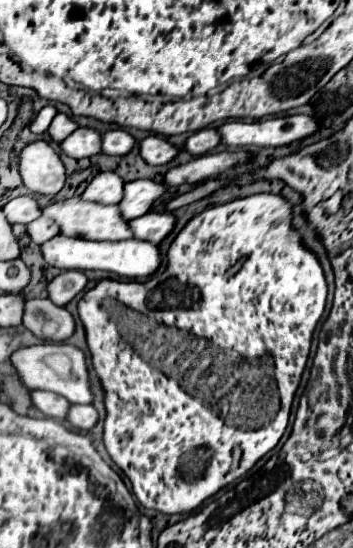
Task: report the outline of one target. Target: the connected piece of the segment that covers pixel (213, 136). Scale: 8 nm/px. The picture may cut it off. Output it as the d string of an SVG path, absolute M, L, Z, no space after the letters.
M203 128L195 134L191 134L185 144L181 146L181 150L187 150L191 156L203 156L209 150L213 150L219 144L219 134L215 128Z

